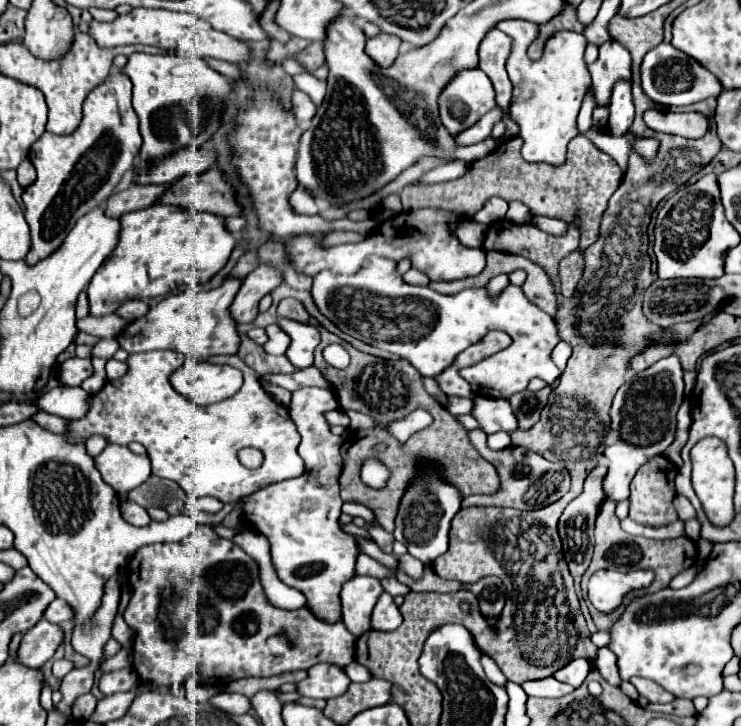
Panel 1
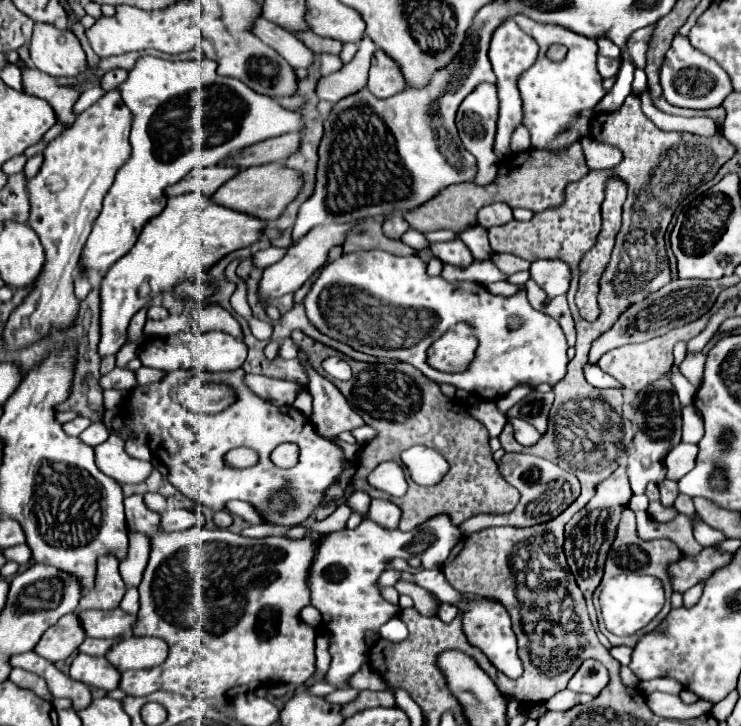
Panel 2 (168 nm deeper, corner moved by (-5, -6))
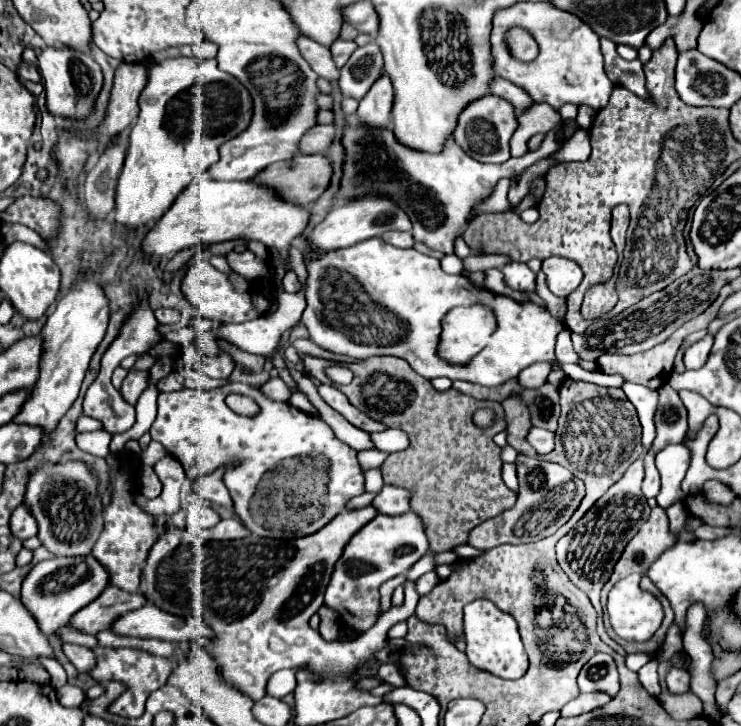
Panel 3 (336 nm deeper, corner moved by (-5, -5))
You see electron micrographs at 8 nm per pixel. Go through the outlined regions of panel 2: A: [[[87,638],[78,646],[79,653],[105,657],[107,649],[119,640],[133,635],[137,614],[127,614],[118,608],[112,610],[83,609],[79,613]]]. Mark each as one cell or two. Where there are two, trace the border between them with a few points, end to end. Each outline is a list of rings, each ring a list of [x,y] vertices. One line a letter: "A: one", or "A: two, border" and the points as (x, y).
A: two, border (127, 636), (124, 634), (116, 638), (87, 637)

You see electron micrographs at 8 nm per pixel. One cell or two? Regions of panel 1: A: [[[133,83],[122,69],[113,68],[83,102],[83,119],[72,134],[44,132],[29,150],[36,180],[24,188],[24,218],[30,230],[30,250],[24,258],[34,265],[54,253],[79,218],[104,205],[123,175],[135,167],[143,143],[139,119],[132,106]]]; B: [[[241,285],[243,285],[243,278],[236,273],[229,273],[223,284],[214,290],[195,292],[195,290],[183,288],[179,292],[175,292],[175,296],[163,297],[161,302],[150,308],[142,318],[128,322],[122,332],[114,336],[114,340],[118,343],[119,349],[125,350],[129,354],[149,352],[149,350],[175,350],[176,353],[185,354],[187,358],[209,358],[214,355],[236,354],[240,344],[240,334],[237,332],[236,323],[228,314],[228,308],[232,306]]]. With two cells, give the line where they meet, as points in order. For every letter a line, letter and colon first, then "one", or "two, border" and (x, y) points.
A: one
B: one

